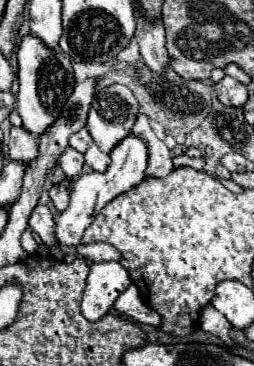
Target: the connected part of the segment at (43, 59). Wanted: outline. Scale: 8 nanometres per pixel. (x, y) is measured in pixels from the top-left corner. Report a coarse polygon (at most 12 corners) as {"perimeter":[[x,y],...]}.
{"perimeter":[[21,39],[17,111],[37,137],[75,83],[71,61]]}

